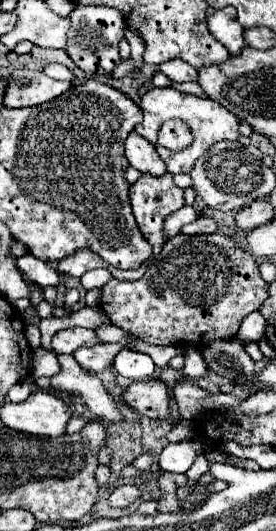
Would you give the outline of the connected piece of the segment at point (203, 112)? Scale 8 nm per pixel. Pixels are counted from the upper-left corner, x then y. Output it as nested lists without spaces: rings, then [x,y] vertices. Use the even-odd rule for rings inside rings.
[[[172,86],[148,90],[142,96],[142,100],[140,100],[140,108],[142,108],[144,120],[134,130],[140,136],[144,136],[156,148],[156,152],[160,154],[160,158],[166,162],[170,174],[190,172],[192,166],[194,166],[194,162],[210,148],[210,144],[220,142],[220,140],[236,140],[240,136],[240,132],[238,132],[238,118],[232,112],[228,112],[224,106],[220,106],[218,102],[214,102],[210,98],[202,98],[202,96],[194,96],[194,94],[182,94],[182,92],[174,90]],[[166,120],[182,120],[182,122],[188,124],[188,128],[190,128],[190,132],[194,136],[194,142],[186,150],[174,152],[174,150],[168,150],[168,148],[164,148],[164,146],[158,144],[158,130],[160,130],[160,126]]]

